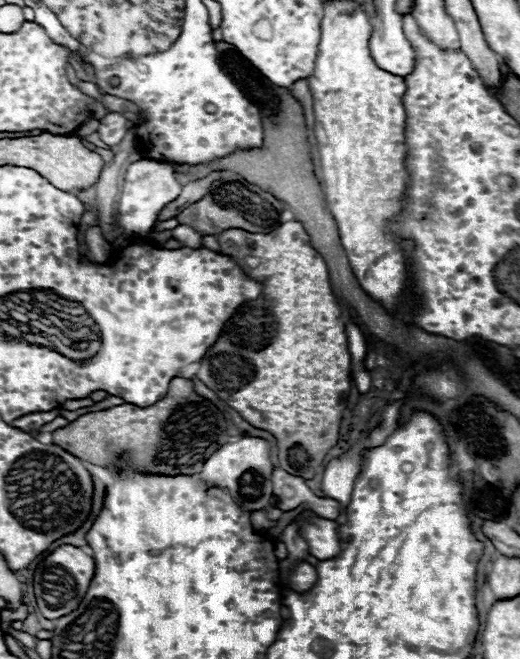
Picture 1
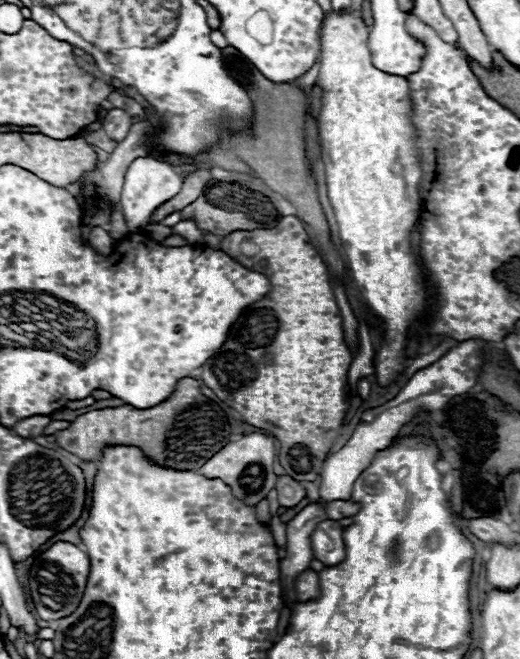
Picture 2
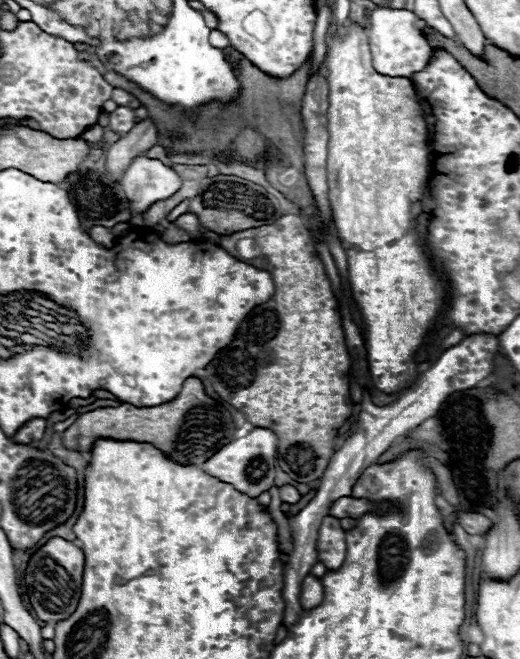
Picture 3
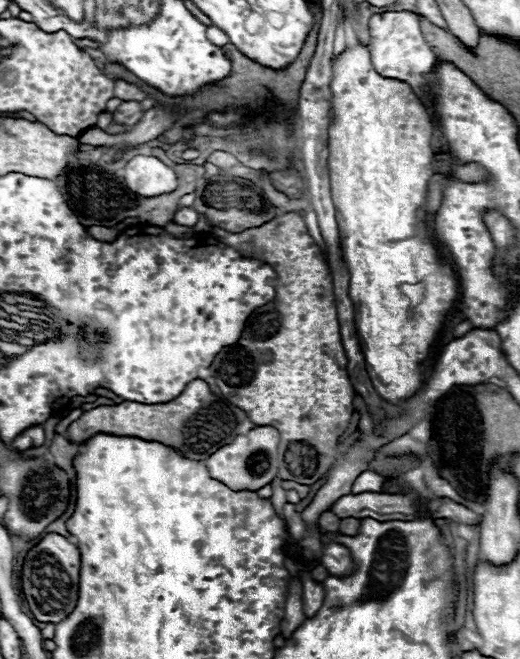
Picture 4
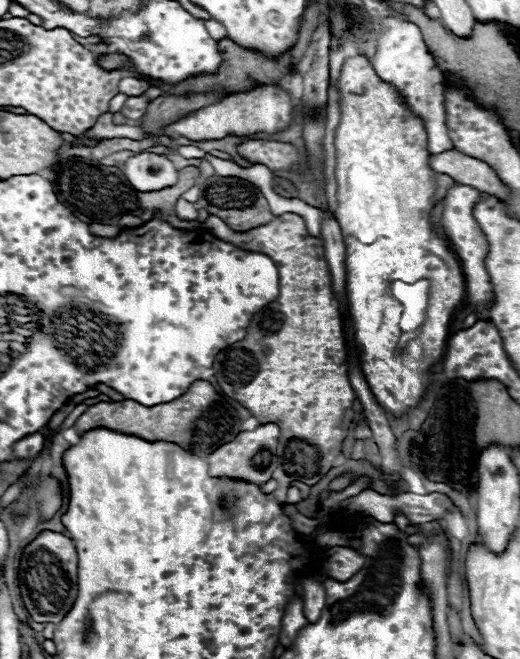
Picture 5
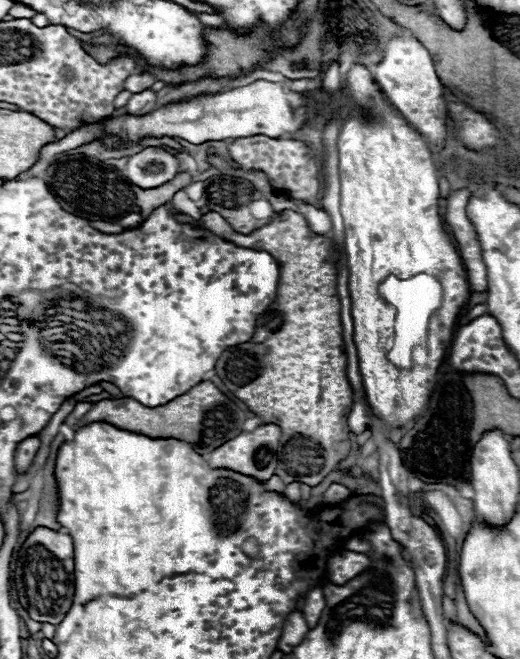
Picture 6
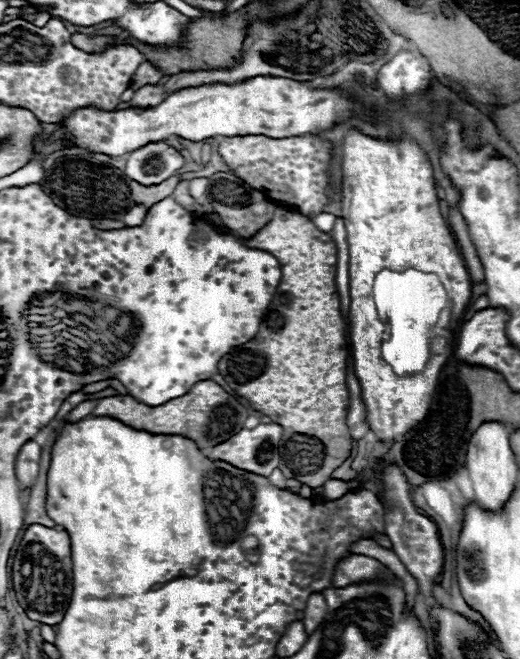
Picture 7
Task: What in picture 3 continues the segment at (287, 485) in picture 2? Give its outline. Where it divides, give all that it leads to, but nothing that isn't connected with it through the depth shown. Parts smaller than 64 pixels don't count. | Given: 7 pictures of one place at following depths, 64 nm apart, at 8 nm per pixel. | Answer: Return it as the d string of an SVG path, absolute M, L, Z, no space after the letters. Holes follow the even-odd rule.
M286 484L286 486L280 486L280 498L286 504L296 504L300 500L300 492L294 486Z

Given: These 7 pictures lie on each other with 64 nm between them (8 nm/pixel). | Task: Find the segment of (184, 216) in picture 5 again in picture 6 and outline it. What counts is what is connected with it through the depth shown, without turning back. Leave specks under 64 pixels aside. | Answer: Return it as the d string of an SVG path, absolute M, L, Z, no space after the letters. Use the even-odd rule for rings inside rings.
M186 190L176 192L174 206L176 206L182 214L188 214L188 216L192 216L192 218L200 218L200 210L198 210L198 208L196 208L196 204L186 196Z

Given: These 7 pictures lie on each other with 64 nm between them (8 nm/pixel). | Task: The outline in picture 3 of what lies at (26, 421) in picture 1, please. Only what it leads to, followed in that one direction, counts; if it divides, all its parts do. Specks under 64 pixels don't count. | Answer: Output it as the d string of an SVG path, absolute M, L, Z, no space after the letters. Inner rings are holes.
M34 418L34 420L28 420L26 424L22 424L16 434L12 436L14 442L24 442L24 444L30 444L32 440L40 440L44 436L44 430L46 430L46 420L44 418Z

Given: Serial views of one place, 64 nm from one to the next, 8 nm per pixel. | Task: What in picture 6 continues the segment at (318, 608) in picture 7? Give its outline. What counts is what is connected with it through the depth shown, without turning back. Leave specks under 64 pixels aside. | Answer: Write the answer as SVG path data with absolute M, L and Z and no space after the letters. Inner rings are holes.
M320 586L312 588L312 590L306 594L306 602L302 604L302 614L304 614L304 618L306 618L306 622L308 622L310 628L316 626L316 622L320 620L320 614L322 614L324 606L326 606L326 600L324 600L322 588L320 588Z

